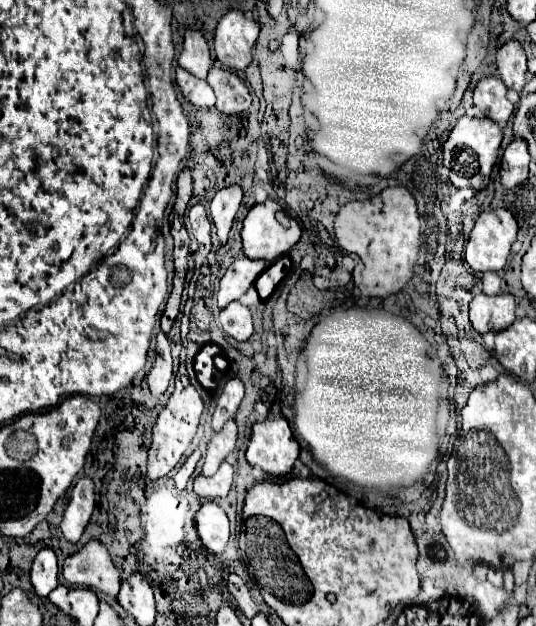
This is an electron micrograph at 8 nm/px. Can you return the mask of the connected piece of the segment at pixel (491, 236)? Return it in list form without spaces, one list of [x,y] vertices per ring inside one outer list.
[[[505,208],[485,210],[477,216],[465,246],[465,260],[473,272],[501,270],[517,238],[517,220]]]

